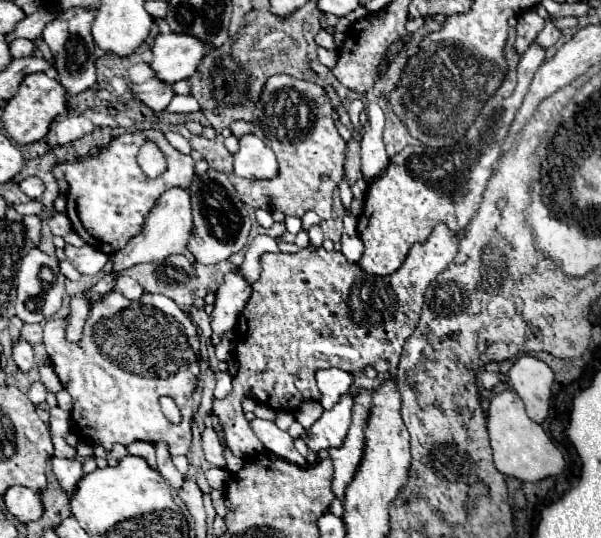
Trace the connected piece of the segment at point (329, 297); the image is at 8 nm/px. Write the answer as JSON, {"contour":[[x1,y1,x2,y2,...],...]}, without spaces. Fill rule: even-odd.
{"contour":[[440,222,426,242,418,242,410,248,404,264,390,276,366,274,358,264,348,262,342,252,326,252,324,248,304,248,296,254,264,254,260,258,262,274,252,284,252,296,236,326,238,372,234,376,234,392,268,404,274,410,296,412,304,400,320,398,320,390,314,380,314,374,320,368,336,366,356,374,366,366,374,366,378,372,394,374,400,362,402,346,420,320,424,292,430,282,454,260,464,232,466,230,454,234,444,222]]}

